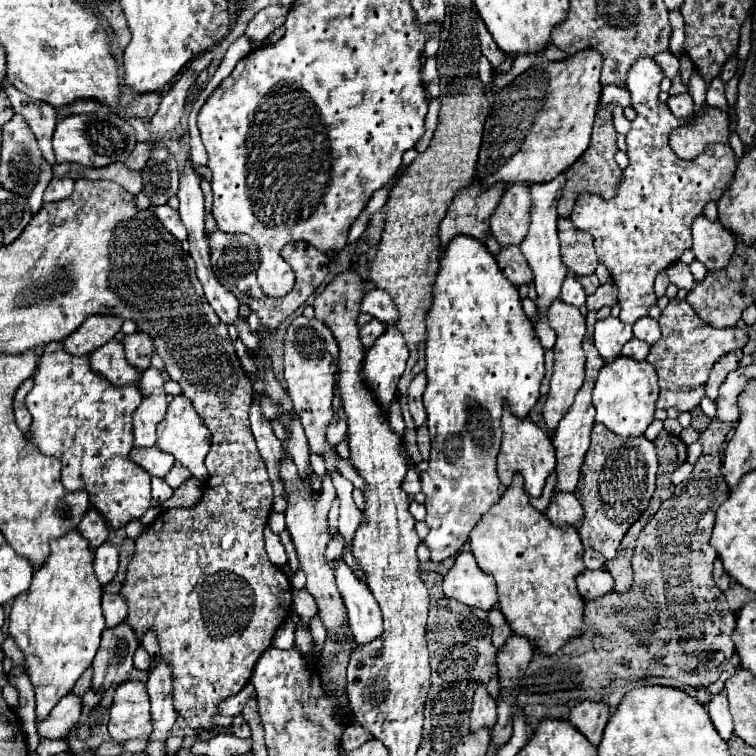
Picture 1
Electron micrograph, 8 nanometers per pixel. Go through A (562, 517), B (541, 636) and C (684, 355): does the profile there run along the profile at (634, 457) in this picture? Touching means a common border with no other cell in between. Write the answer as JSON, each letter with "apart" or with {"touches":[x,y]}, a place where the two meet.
{"A":{"touches":[582,509]},"B":{"touches":[580,539]},"C":"apart"}

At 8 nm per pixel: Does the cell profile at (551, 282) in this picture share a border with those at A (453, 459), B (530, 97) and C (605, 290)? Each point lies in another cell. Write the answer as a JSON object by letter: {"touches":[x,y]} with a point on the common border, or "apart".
{"A":{"touches":[537,338]},"B":{"touches":[547,180]},"C":"apart"}

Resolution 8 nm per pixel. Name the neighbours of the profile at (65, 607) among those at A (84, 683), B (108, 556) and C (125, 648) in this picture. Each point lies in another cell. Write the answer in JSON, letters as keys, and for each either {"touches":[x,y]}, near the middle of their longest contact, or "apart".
{"A":{"touches":[80,677]},"B":{"touches":[94,571]},"C":{"touches":[97,646]}}

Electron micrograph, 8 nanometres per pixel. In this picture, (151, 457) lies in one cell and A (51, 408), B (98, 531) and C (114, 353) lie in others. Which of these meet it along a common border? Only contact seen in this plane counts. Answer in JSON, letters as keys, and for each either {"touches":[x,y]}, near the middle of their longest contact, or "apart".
{"A":{"touches":[138,464]},"B":"apart","C":"apart"}

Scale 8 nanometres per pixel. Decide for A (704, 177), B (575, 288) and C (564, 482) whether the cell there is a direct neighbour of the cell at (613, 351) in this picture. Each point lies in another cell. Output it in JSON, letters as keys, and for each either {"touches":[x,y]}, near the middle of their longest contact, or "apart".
{"A":{"touches":[624,322]},"B":"apart","C":{"touches":[598,351]}}

